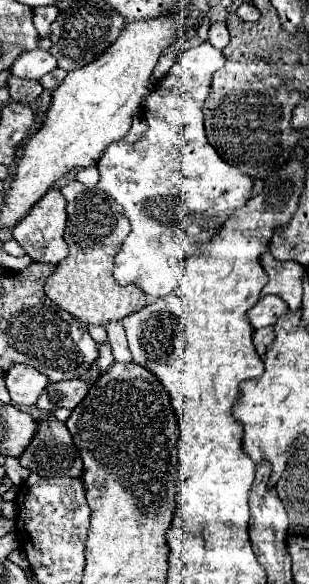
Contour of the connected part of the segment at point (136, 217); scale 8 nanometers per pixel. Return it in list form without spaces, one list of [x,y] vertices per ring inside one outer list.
[[[205,42],[205,44],[197,46],[197,48],[185,50],[185,52],[175,60],[171,72],[157,84],[157,88],[151,92],[151,96],[149,96],[147,102],[145,102],[147,132],[143,134],[143,138],[137,140],[135,144],[123,144],[123,142],[113,144],[113,150],[115,150],[115,152],[105,152],[103,158],[97,162],[97,170],[99,170],[99,176],[101,176],[97,188],[99,188],[99,190],[105,190],[111,198],[115,198],[115,202],[119,202],[119,204],[123,206],[125,216],[127,216],[129,222],[131,222],[131,232],[129,232],[127,238],[121,242],[121,248],[119,248],[119,252],[117,252],[117,256],[115,256],[115,280],[117,280],[119,284],[135,284],[135,286],[139,286],[145,294],[149,294],[149,296],[153,296],[153,298],[167,296],[167,294],[177,292],[177,290],[181,288],[185,268],[183,268],[184,271],[181,275],[179,275],[179,272],[181,272],[181,265],[183,267],[183,260],[189,258],[189,254],[195,252],[193,246],[195,246],[197,242],[209,240],[213,234],[217,234],[221,222],[223,222],[225,218],[229,218],[229,214],[231,214],[235,208],[243,206],[243,204],[247,202],[247,198],[251,196],[251,190],[253,190],[253,180],[251,180],[251,176],[247,176],[247,174],[243,174],[241,170],[233,168],[231,164],[227,164],[227,162],[217,154],[217,150],[207,142],[205,128],[203,128],[203,102],[205,102],[205,98],[209,96],[209,90],[211,90],[211,74],[213,74],[215,70],[219,70],[223,64],[225,64],[223,52],[217,48],[213,48],[209,42]]]

